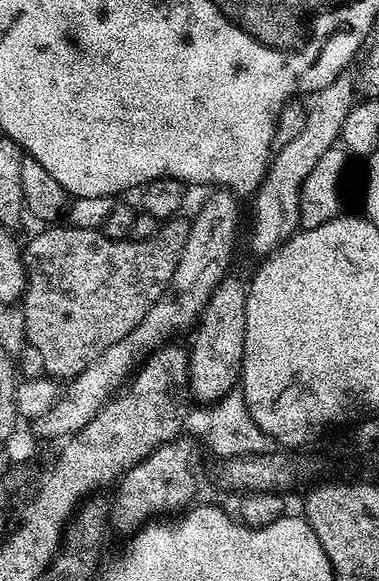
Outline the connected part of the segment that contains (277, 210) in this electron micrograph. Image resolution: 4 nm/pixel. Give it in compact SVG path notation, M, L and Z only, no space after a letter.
M349 72L338 75L323 88L308 95L304 103L307 108L307 124L303 124L303 132L299 132L299 136L295 136L291 144L280 147L272 155L265 171L265 179L255 195L257 218L253 230L253 250L260 256L272 254L288 238L298 233L301 225L301 189L307 176L311 176L311 168L319 164L319 156L338 145L344 118L355 105L354 75Z

